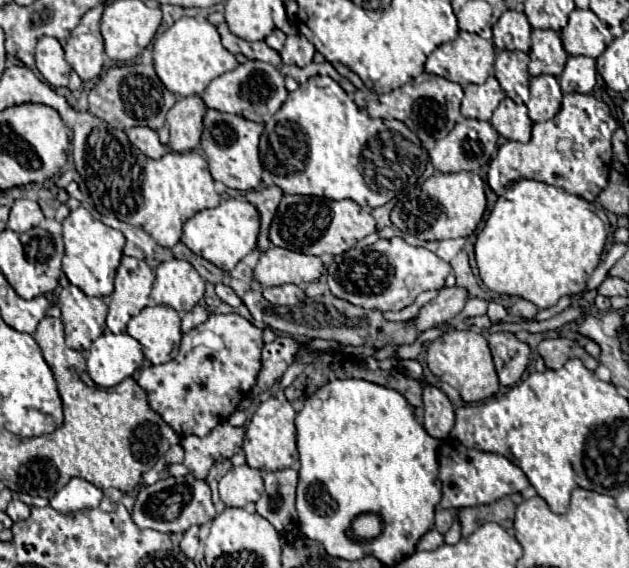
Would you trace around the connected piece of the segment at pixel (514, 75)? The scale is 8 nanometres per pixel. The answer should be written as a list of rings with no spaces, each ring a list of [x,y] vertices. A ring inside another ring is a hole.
[[[498,50],[496,54],[494,62],[496,80],[500,82],[506,96],[512,98],[516,104],[526,104],[530,98],[528,82],[531,76],[528,74],[528,62],[530,56],[526,52]]]

